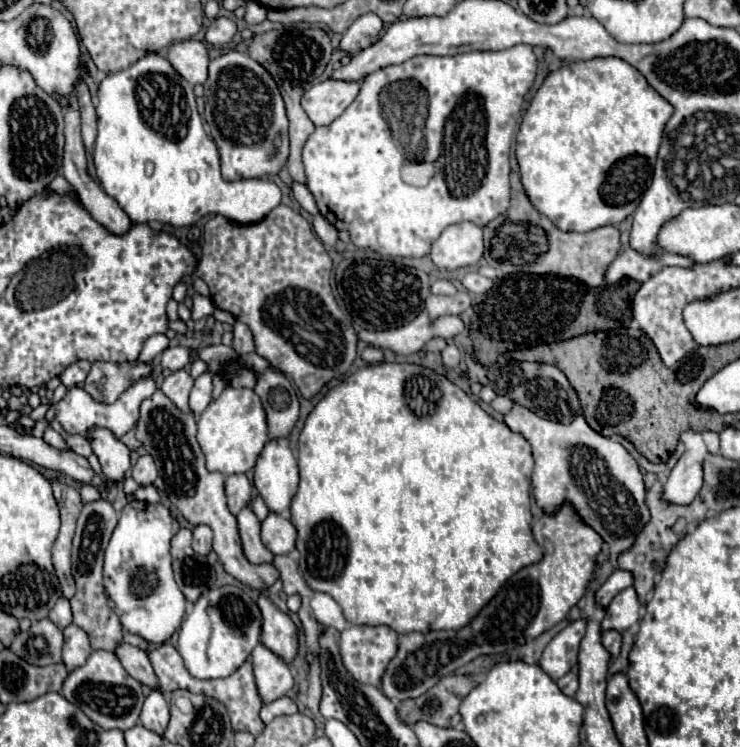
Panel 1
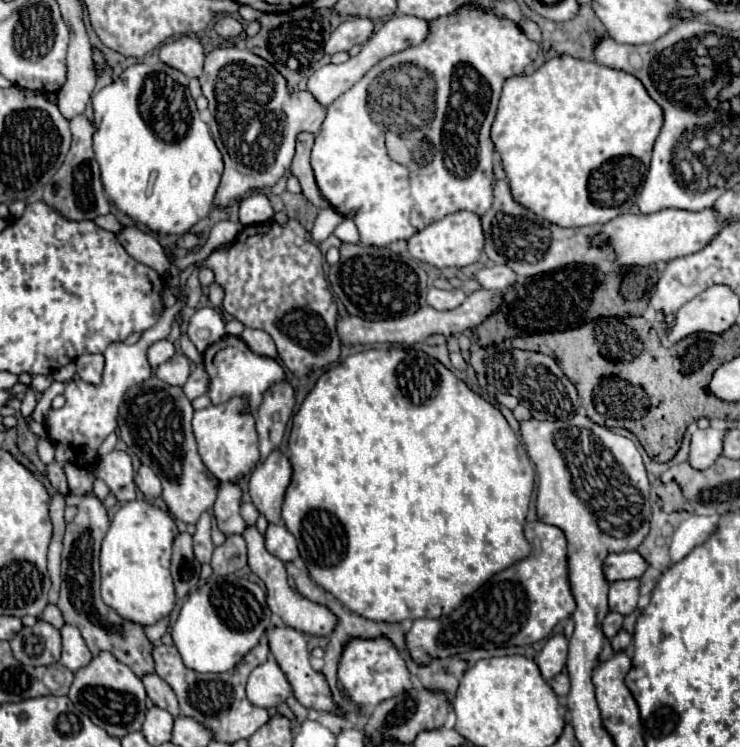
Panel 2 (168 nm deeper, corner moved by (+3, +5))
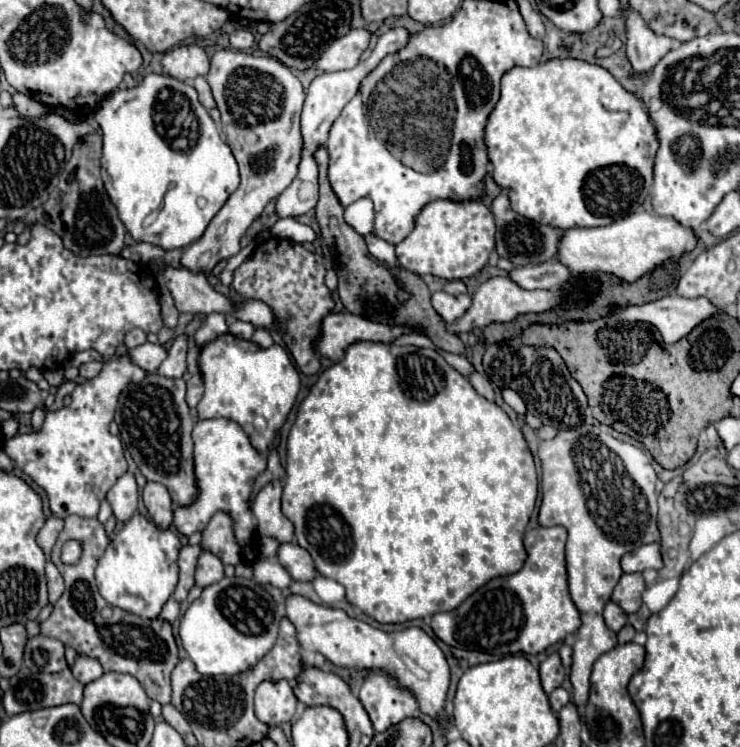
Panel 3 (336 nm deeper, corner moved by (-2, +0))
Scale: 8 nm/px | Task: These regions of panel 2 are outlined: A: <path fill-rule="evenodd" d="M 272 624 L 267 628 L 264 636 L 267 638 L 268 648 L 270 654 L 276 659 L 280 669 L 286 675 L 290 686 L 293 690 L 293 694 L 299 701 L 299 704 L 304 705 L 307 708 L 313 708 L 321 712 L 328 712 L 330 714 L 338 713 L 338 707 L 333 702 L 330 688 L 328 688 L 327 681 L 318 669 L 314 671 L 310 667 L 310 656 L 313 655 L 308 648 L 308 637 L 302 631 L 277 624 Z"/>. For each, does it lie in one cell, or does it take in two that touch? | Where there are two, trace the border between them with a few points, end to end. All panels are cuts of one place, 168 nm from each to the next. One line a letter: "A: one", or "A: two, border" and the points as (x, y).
A: one

